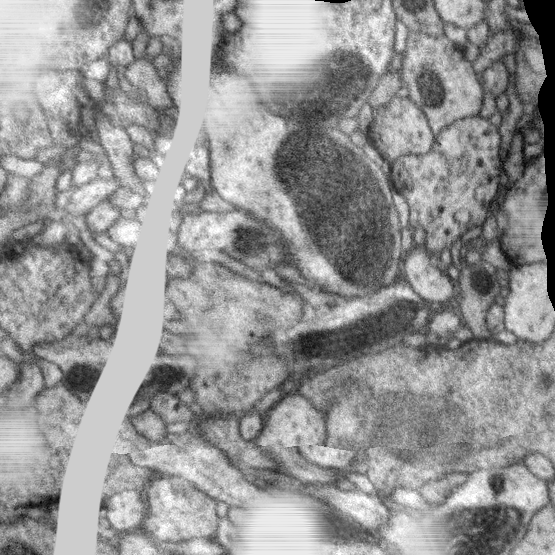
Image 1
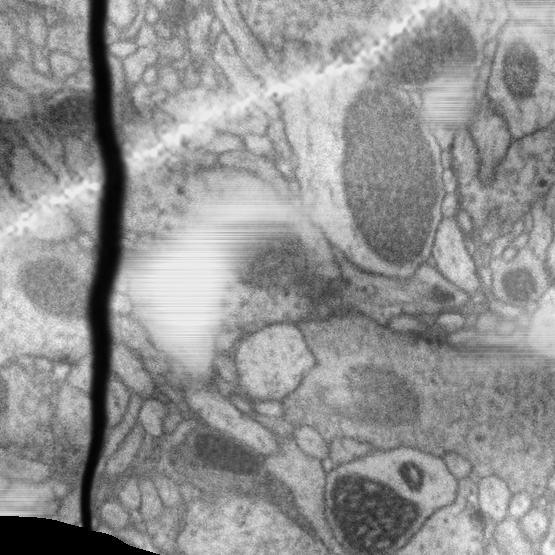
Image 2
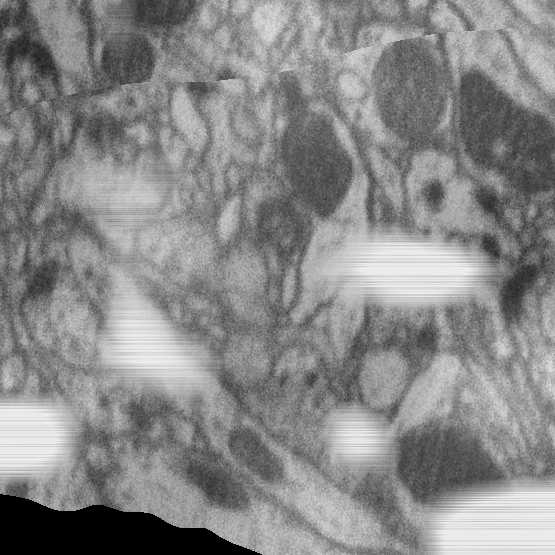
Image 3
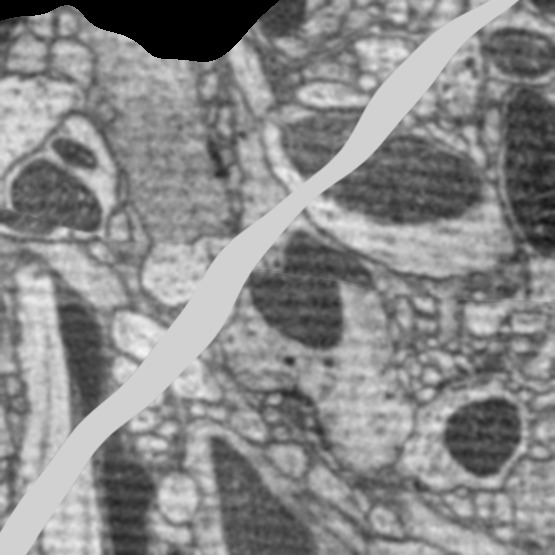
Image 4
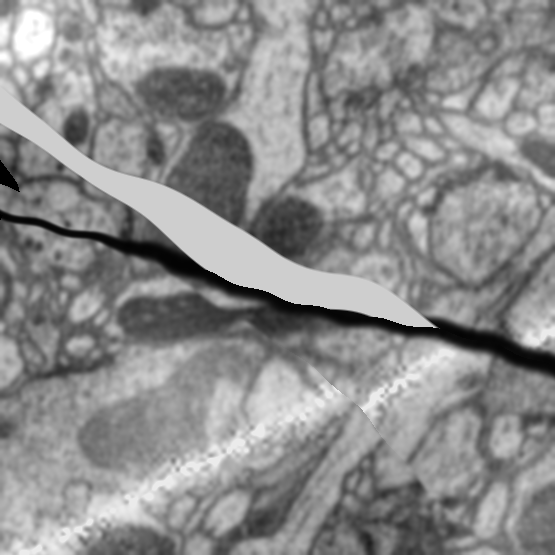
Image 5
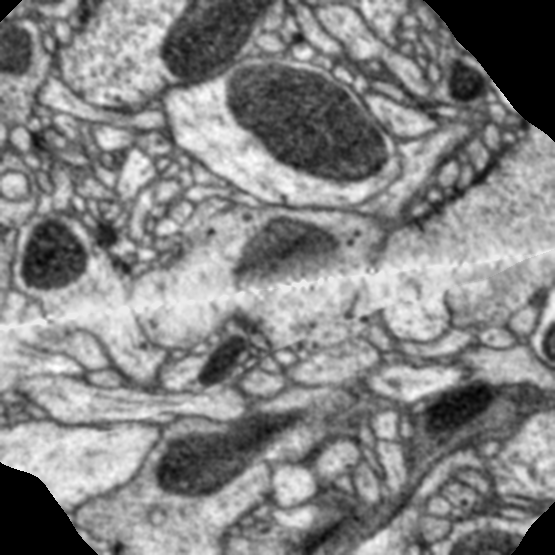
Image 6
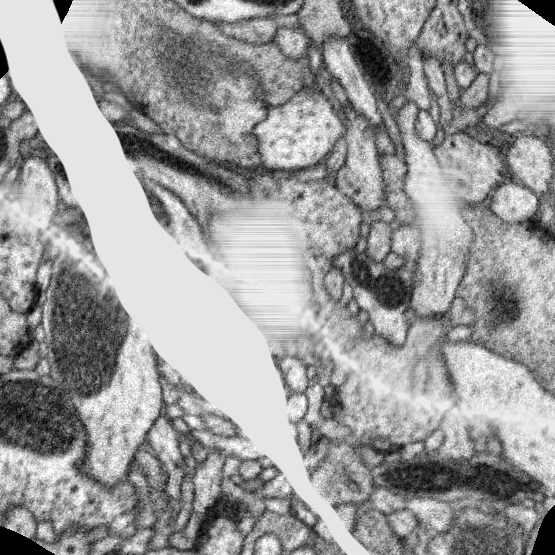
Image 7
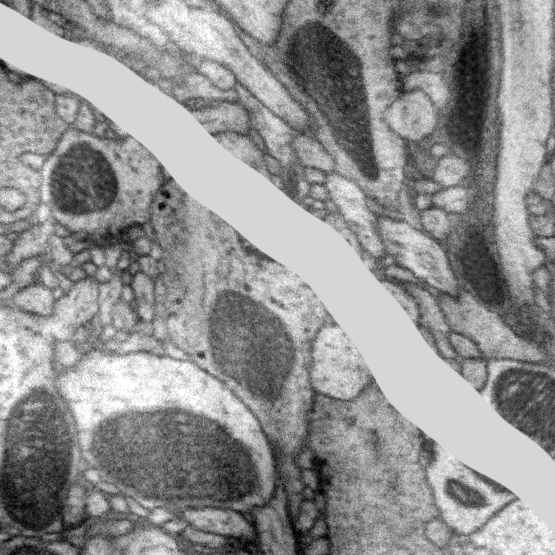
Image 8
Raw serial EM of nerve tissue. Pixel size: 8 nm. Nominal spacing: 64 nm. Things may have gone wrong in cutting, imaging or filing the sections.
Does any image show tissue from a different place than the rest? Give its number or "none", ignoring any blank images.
3

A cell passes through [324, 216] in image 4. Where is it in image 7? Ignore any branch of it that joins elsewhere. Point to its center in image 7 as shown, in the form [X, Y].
[106, 306]

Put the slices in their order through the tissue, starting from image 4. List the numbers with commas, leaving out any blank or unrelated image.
4, 8, 6, 2, 7, 1, 5

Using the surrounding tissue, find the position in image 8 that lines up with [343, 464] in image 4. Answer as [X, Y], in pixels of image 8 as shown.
[253, 137]

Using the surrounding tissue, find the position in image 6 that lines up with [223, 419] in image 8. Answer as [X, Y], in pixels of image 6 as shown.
[321, 183]

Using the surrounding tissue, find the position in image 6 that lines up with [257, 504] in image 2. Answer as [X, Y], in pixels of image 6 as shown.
[516, 417]

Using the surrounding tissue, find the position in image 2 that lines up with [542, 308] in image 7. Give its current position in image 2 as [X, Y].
[9, 300]

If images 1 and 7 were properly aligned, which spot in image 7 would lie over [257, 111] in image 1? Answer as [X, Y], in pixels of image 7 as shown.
[90, 438]

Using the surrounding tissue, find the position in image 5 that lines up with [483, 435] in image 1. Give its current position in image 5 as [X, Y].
[81, 458]

